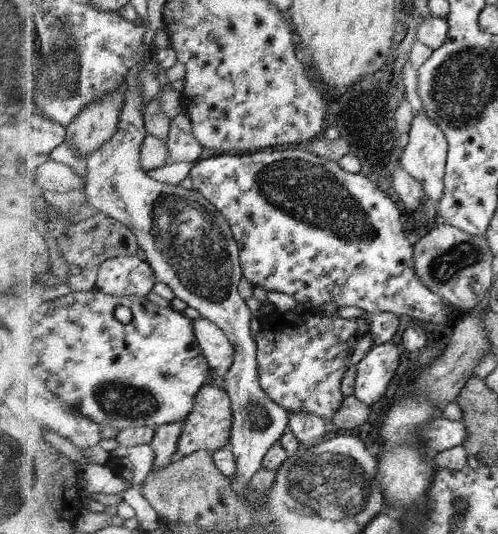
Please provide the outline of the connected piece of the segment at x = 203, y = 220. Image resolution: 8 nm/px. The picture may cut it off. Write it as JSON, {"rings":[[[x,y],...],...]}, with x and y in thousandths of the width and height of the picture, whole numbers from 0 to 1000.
{"rings":[[[271,124],[257,140],[257,169],[253,170],[253,191],[247,208],[243,210],[241,240],[237,251],[223,264],[217,264],[197,285],[191,285],[177,294],[179,313],[183,313],[183,328],[179,328],[179,350],[175,350],[175,361],[179,361],[179,373],[183,373],[183,380],[195,391],[203,391],[203,395],[207,395],[207,391],[211,391],[211,380],[215,380],[215,399],[219,399],[225,408],[233,408],[235,412],[247,416],[253,423],[259,423],[273,436],[281,453],[283,476],[307,498],[307,504],[315,513],[317,526],[329,528],[339,537],[343,537],[345,545],[355,552],[355,556],[371,564],[392,581],[400,582],[404,594],[420,596],[424,597],[424,601],[436,605],[436,609],[442,609],[444,616],[456,622],[456,627],[470,642],[470,648],[474,650],[474,678],[470,680],[470,685],[462,691],[460,699],[456,699],[448,710],[452,713],[454,730],[464,738],[466,753],[470,755],[470,807],[462,837],[472,846],[472,852],[478,860],[478,888],[472,895],[468,895],[468,899],[472,901],[474,914],[484,919],[484,927],[490,931],[490,923],[484,912],[490,912],[490,904],[500,904],[500,901],[504,901],[512,893],[512,888],[516,888],[520,880],[526,880],[530,876],[530,863],[536,856],[536,850],[542,848],[544,837],[548,837],[552,833],[552,828],[558,828],[566,820],[566,815],[574,811],[574,803],[582,792],[582,779],[574,764],[568,764],[558,755],[552,755],[550,749],[544,747],[544,742],[536,736],[536,730],[526,723],[526,710],[522,704],[522,680],[518,674],[518,637],[516,631],[508,631],[508,616],[504,616],[504,605],[508,605],[508,594],[512,594],[512,590],[508,590],[504,575],[496,571],[496,564],[488,560],[488,552],[480,549],[480,534],[484,534],[484,526],[488,526],[492,507],[486,498],[486,464],[482,463],[478,448],[472,444],[466,421],[460,418],[454,403],[422,373],[416,373],[416,367],[408,365],[400,356],[371,354],[371,350],[365,348],[349,348],[325,341],[323,337],[313,337],[309,331],[303,331],[297,326],[297,320],[287,318],[287,309],[283,309],[283,283],[287,283],[287,268],[291,268],[291,260],[295,260],[301,251],[299,245],[295,245],[295,238],[291,238],[293,185],[283,163],[283,133],[283,124]]]}

